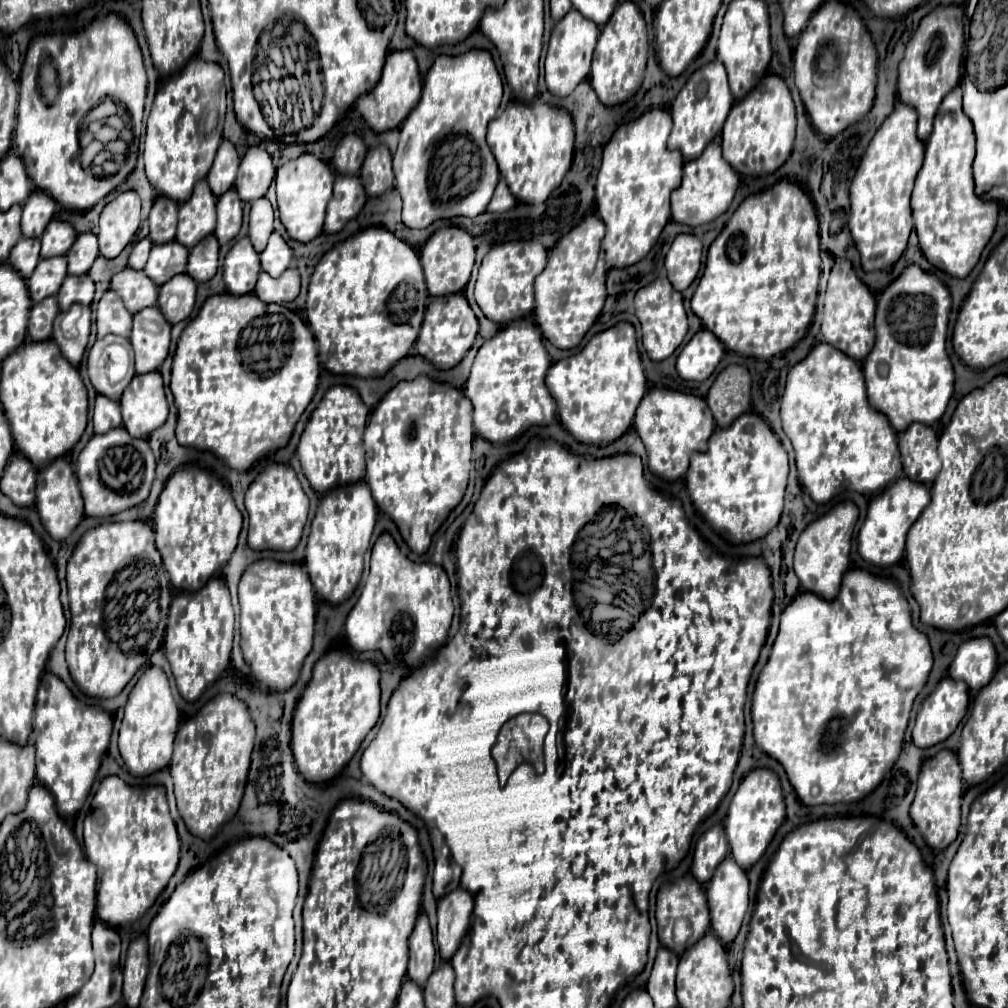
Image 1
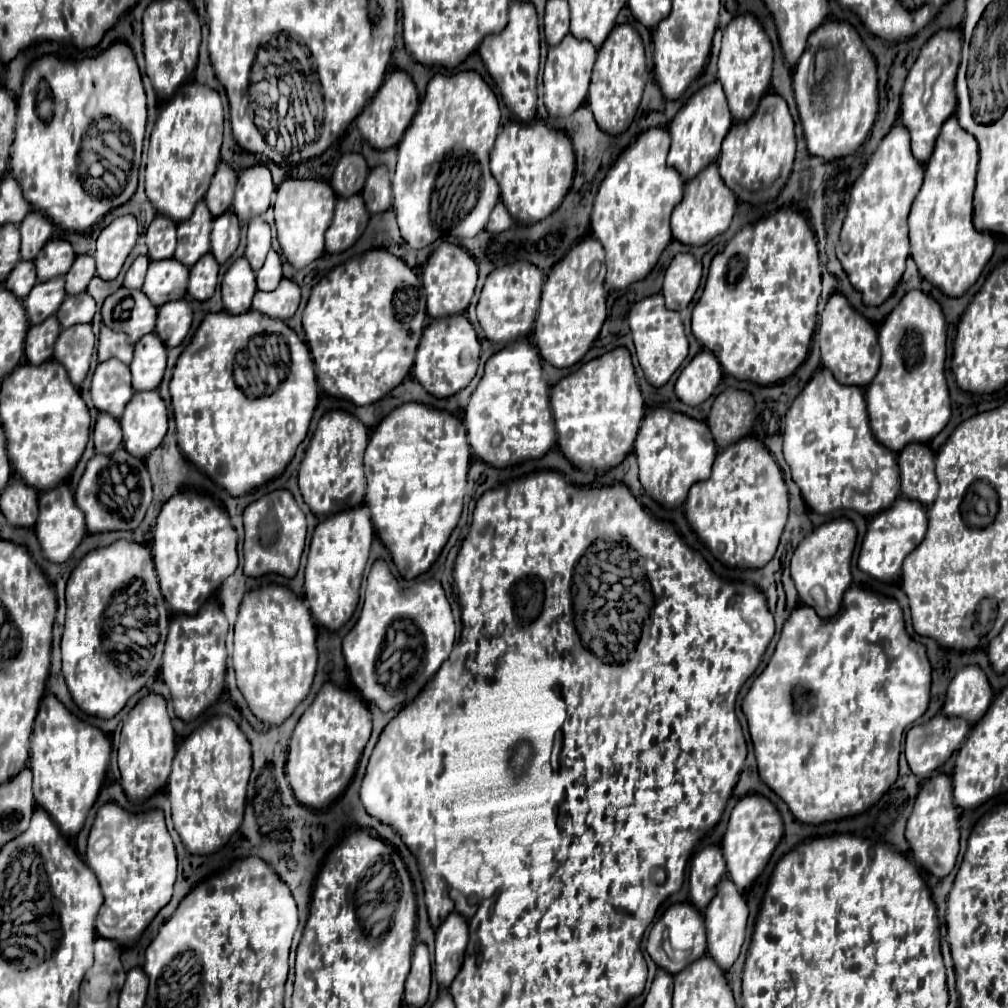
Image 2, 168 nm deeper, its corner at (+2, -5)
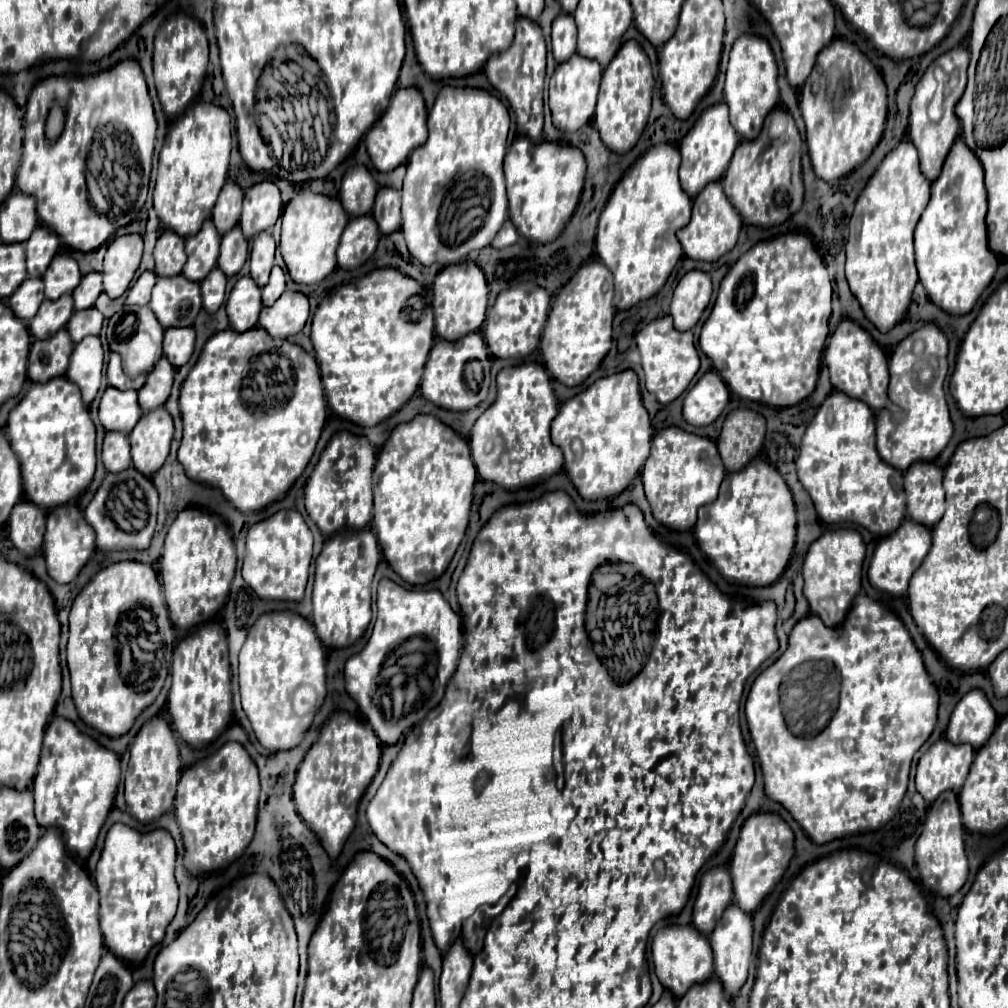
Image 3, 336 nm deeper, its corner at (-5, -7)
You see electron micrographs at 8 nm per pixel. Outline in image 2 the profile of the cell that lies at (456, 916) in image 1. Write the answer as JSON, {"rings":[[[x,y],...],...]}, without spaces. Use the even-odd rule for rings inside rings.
{"rings":[[[449,913],[435,931],[435,973],[441,987],[449,987],[461,969],[463,953],[469,939],[467,919],[459,913]]]}

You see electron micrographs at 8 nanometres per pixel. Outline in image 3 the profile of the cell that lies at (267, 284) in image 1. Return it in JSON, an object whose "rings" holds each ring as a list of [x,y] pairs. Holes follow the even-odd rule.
{"rings":[[[284,291],[284,295],[272,305],[264,307],[258,325],[274,339],[288,339],[300,333],[308,319],[308,299],[302,293]]]}

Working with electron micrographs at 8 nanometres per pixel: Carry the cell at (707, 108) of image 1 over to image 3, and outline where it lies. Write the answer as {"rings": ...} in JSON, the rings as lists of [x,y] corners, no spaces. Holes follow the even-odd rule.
{"rings":[[[716,103],[700,115],[696,125],[688,131],[688,135],[680,143],[680,153],[682,153],[680,185],[690,199],[694,199],[708,183],[722,179],[738,143],[740,143],[740,137],[736,135],[734,127],[728,119],[728,105],[726,103]]]}

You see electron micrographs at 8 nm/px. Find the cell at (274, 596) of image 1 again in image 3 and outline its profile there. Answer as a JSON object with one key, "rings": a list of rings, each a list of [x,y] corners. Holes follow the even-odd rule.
{"rings":[[[274,611],[262,615],[254,625],[252,631],[248,631],[248,639],[239,654],[239,687],[242,695],[242,709],[256,733],[256,739],[264,749],[270,753],[276,751],[288,751],[296,745],[300,745],[300,739],[310,729],[314,715],[324,703],[326,697],[326,662],[327,655],[322,649],[314,627],[304,617],[290,613],[290,611]]]}

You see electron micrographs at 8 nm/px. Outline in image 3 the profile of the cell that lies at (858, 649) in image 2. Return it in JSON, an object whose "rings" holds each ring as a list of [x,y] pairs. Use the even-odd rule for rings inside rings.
{"rings":[[[864,593],[854,599],[850,615],[844,625],[836,629],[828,629],[818,615],[808,615],[794,625],[788,649],[782,657],[756,677],[746,701],[746,719],[764,777],[764,793],[790,811],[808,837],[818,845],[854,833],[878,831],[888,823],[888,819],[892,819],[892,815],[896,815],[896,807],[900,807],[904,799],[914,753],[932,735],[936,709],[938,691],[924,669],[920,651],[914,647],[910,633],[898,615],[884,609]],[[810,659],[832,661],[840,669],[842,691],[840,705],[828,727],[816,737],[800,739],[794,737],[784,723],[778,687],[790,669]]]}

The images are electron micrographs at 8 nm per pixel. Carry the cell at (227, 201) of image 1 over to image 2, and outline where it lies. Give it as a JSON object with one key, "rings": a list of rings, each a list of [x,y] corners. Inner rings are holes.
{"rings":[[[225,211],[213,219],[211,231],[211,253],[219,263],[225,263],[239,245],[239,219],[233,211]]]}

